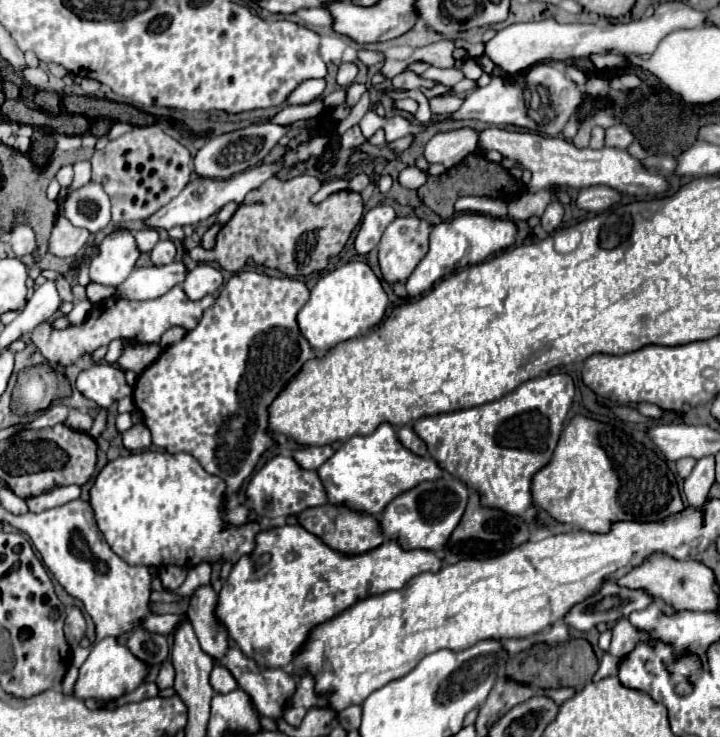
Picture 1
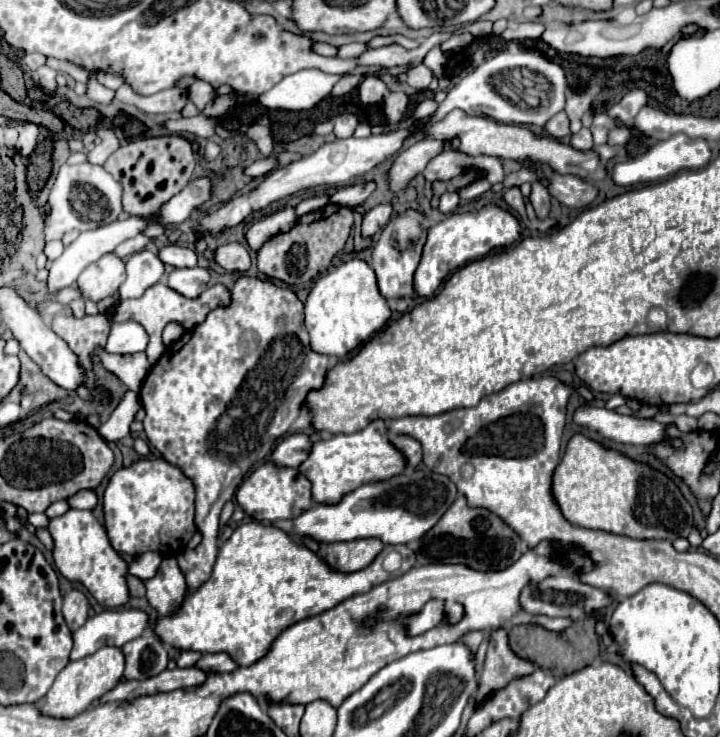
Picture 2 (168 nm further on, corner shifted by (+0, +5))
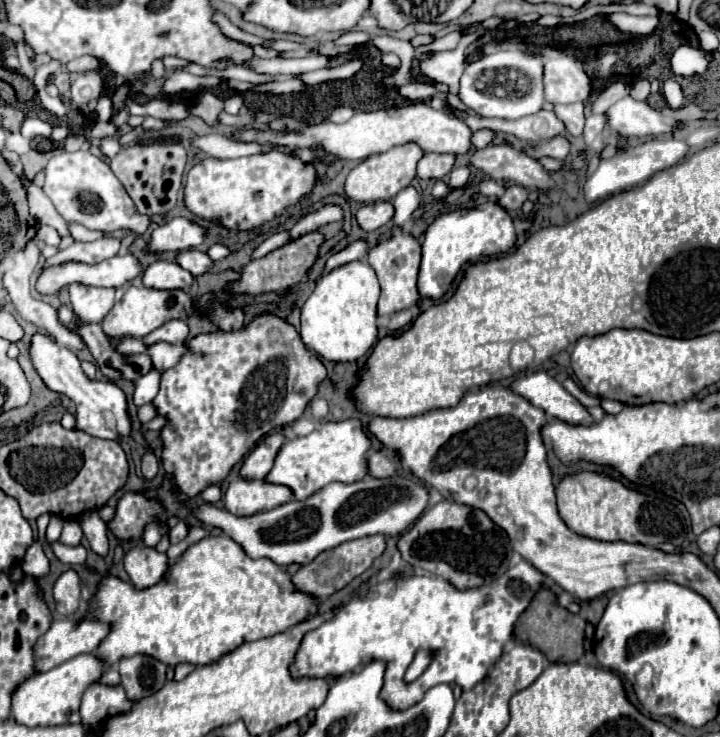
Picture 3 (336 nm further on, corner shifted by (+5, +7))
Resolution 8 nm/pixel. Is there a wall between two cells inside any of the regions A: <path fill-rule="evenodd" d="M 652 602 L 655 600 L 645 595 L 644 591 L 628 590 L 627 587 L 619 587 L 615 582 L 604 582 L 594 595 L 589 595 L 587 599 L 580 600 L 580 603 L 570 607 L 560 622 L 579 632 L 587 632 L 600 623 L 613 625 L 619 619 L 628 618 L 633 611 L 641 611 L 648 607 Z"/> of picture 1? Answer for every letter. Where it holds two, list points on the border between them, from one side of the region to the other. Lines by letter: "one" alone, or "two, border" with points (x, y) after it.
A: one

